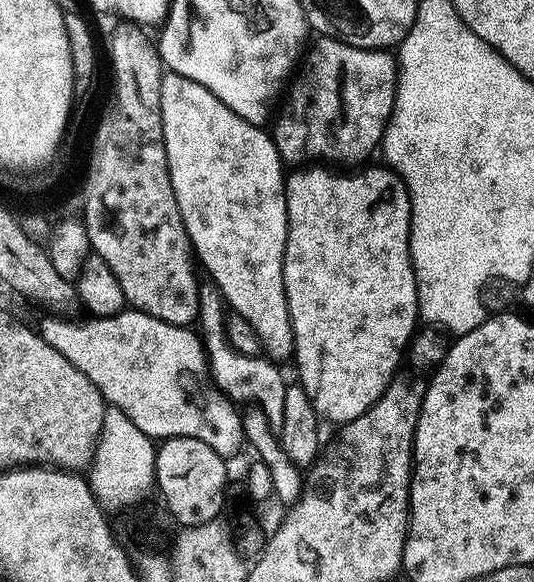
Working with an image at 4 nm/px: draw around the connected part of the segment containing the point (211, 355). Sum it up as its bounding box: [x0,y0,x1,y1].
[197,282,265,408]

